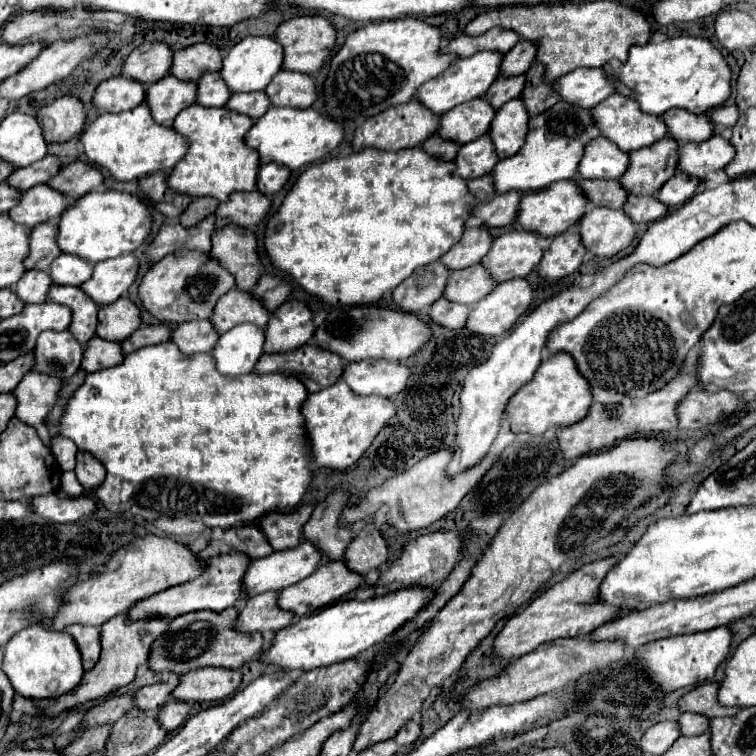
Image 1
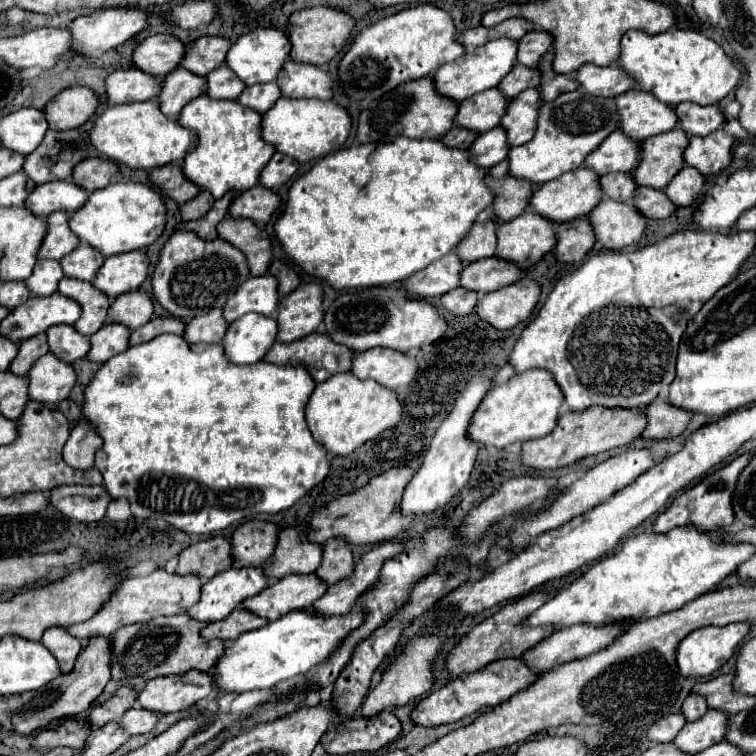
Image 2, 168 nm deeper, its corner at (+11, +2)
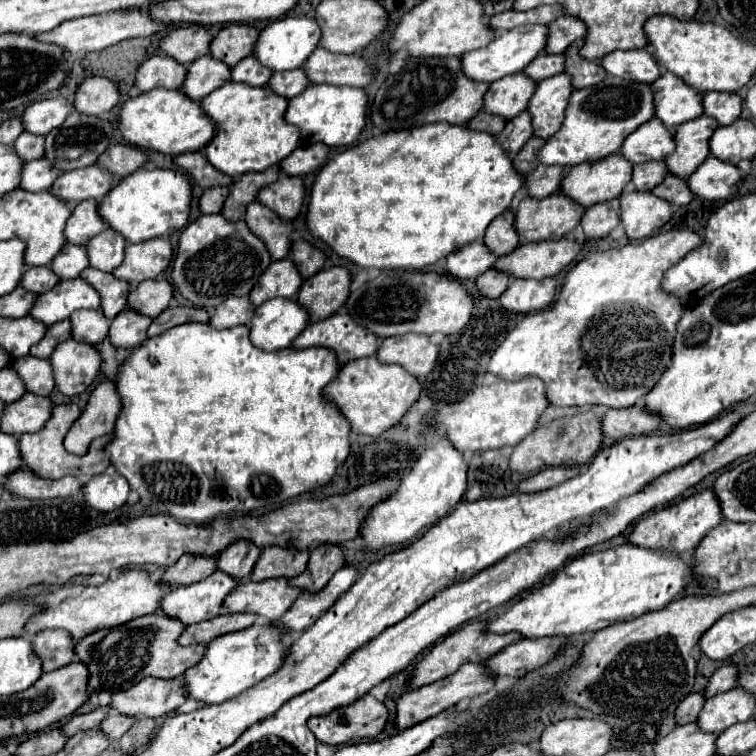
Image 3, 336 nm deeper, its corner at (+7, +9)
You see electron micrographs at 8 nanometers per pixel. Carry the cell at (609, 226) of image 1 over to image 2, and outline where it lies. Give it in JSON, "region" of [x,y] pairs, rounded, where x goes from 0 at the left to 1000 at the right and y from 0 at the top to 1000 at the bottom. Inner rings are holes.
{"region":[[[800,262],[779,283],[790,320],[803,331],[821,331],[845,320],[853,304],[853,286],[835,270]]]}

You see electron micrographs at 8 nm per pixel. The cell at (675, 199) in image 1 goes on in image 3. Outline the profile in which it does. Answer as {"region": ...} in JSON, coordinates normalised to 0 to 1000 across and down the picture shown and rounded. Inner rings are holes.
{"region":[[[933,210],[917,231],[911,231],[909,245],[917,258],[935,263],[935,266],[951,266],[967,261],[980,239],[980,226],[959,213],[951,210]]]}

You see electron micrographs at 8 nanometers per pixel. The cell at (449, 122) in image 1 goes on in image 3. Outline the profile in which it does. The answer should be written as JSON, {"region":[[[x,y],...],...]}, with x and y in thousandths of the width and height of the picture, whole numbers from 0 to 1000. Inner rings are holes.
{"region":[[[692,97],[657,104],[657,110],[647,112],[636,147],[647,147],[652,152],[676,157],[689,147],[694,147],[705,120],[708,120],[708,110]]]}

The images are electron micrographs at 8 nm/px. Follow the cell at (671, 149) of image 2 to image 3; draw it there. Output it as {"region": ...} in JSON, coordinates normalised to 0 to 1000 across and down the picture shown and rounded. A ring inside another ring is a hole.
{"region":[[[935,152],[898,165],[890,179],[893,200],[877,210],[885,221],[885,229],[909,237],[922,224],[922,218],[938,208],[935,187],[946,171],[948,160]]]}

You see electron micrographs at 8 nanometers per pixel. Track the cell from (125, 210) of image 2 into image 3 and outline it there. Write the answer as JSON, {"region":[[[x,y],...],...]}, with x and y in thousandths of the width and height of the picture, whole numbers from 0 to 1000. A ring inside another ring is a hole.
{"region":[[[181,224],[171,234],[163,234],[131,269],[134,290],[157,311],[165,313],[168,321],[187,321],[194,316],[224,313],[226,308],[242,303],[250,287],[250,269],[253,269],[253,242],[250,237],[234,224]]]}

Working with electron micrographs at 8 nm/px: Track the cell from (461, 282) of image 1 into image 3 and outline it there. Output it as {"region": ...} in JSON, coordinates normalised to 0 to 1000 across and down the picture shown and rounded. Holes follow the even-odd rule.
{"region":[[[755,316],[713,319],[705,324],[692,321],[684,327],[684,332],[660,340],[657,348],[652,348],[652,356],[689,369],[734,366],[763,340],[766,332],[769,321]]]}

